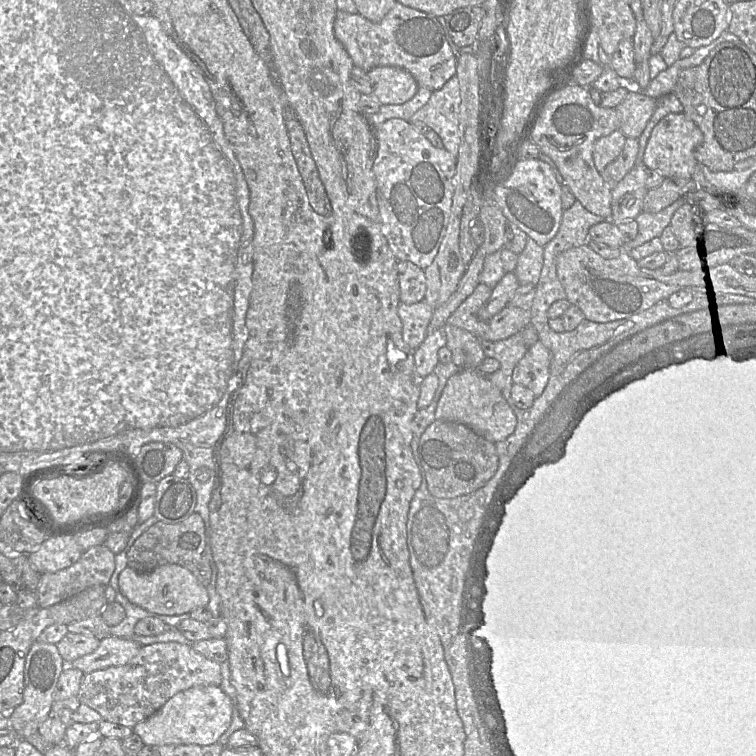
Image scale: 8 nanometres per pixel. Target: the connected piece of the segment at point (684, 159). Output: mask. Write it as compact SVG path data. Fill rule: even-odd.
M684 112L670 113L652 129L643 154L643 163L650 170L660 172L665 178L691 178L699 164L694 156L696 148L703 142L703 133Z

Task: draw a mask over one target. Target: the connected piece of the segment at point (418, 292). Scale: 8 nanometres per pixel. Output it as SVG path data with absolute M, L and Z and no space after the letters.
M398 261L397 272L400 289L400 302L413 304L423 301L426 292L424 270L410 261Z

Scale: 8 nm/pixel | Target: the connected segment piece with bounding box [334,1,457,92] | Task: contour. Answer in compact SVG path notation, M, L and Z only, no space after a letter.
M395 3L377 23L359 13L338 10L334 34L350 55L354 66L370 71L378 66L401 67L412 74L419 88L434 92L456 75L457 60L436 16Z

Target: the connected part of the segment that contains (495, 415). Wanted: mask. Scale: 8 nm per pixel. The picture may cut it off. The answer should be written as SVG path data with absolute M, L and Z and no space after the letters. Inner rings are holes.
M463 367L446 382L435 410L435 419L465 424L485 439L497 443L511 435L517 417L498 388L477 369Z

